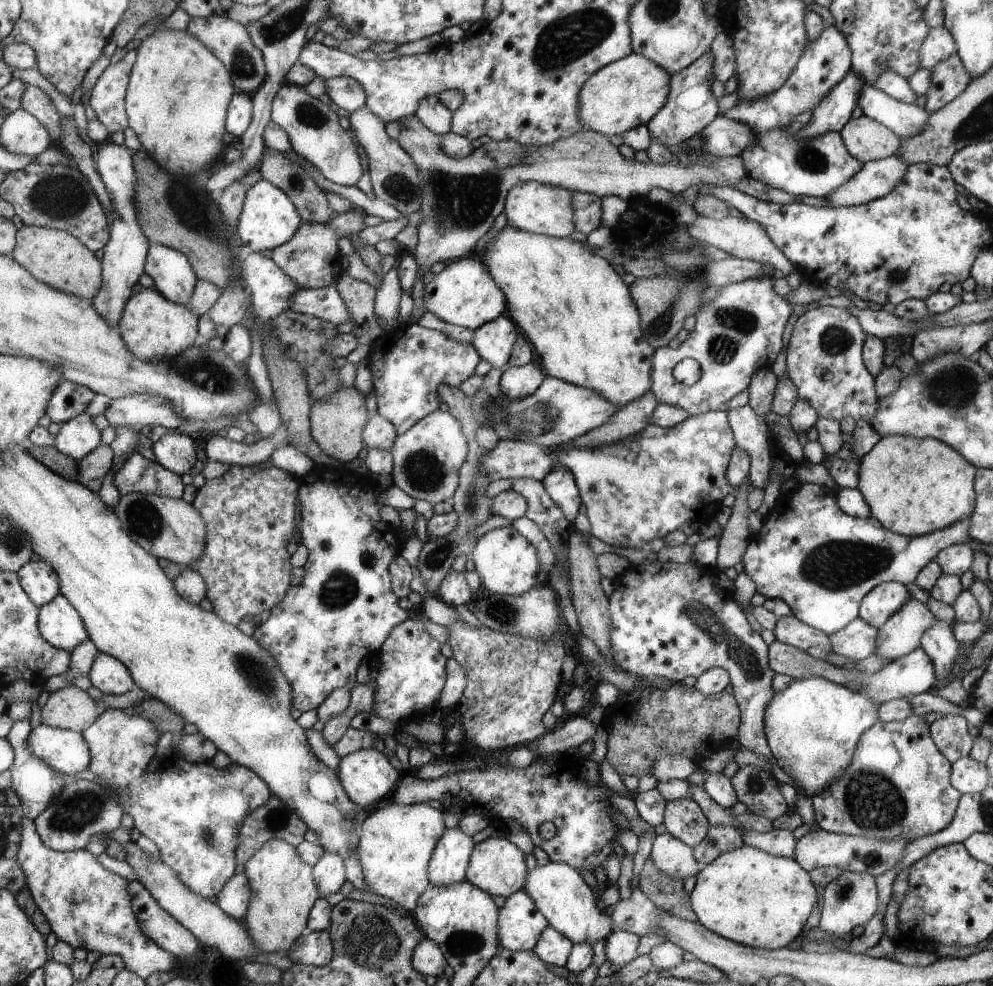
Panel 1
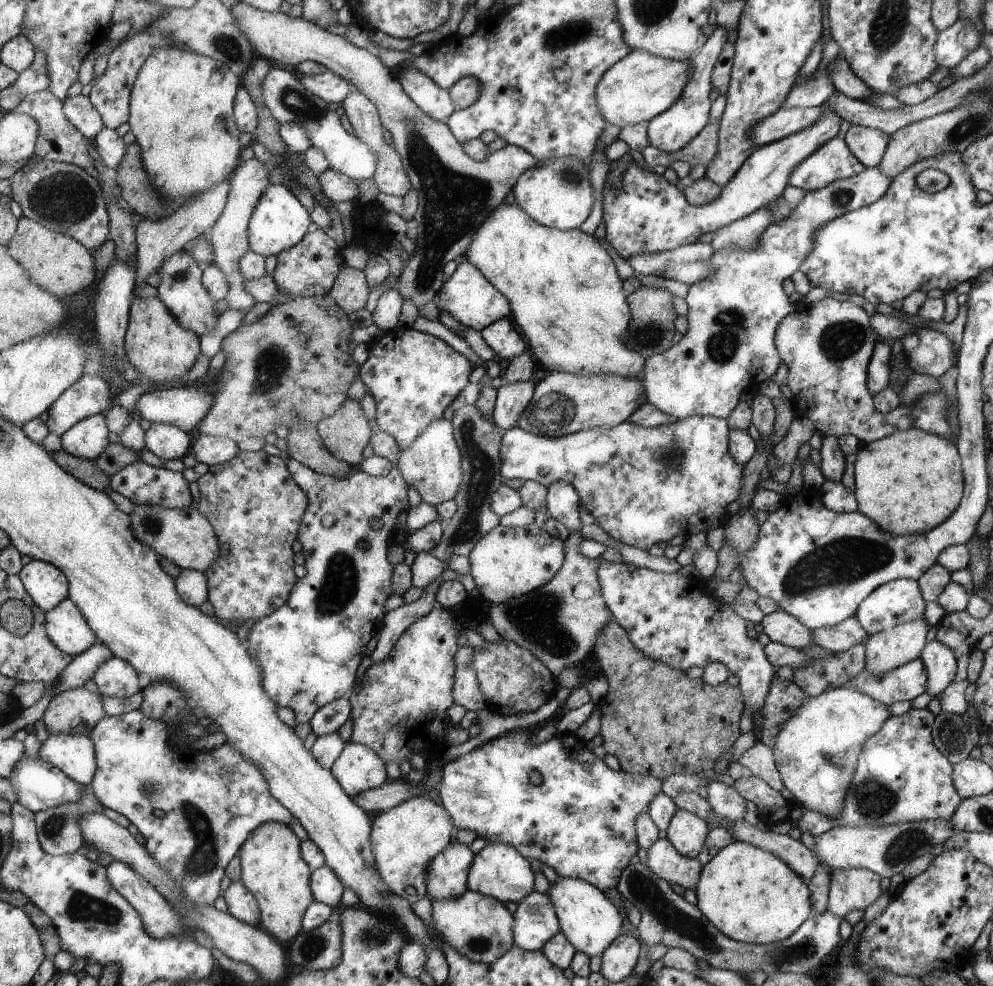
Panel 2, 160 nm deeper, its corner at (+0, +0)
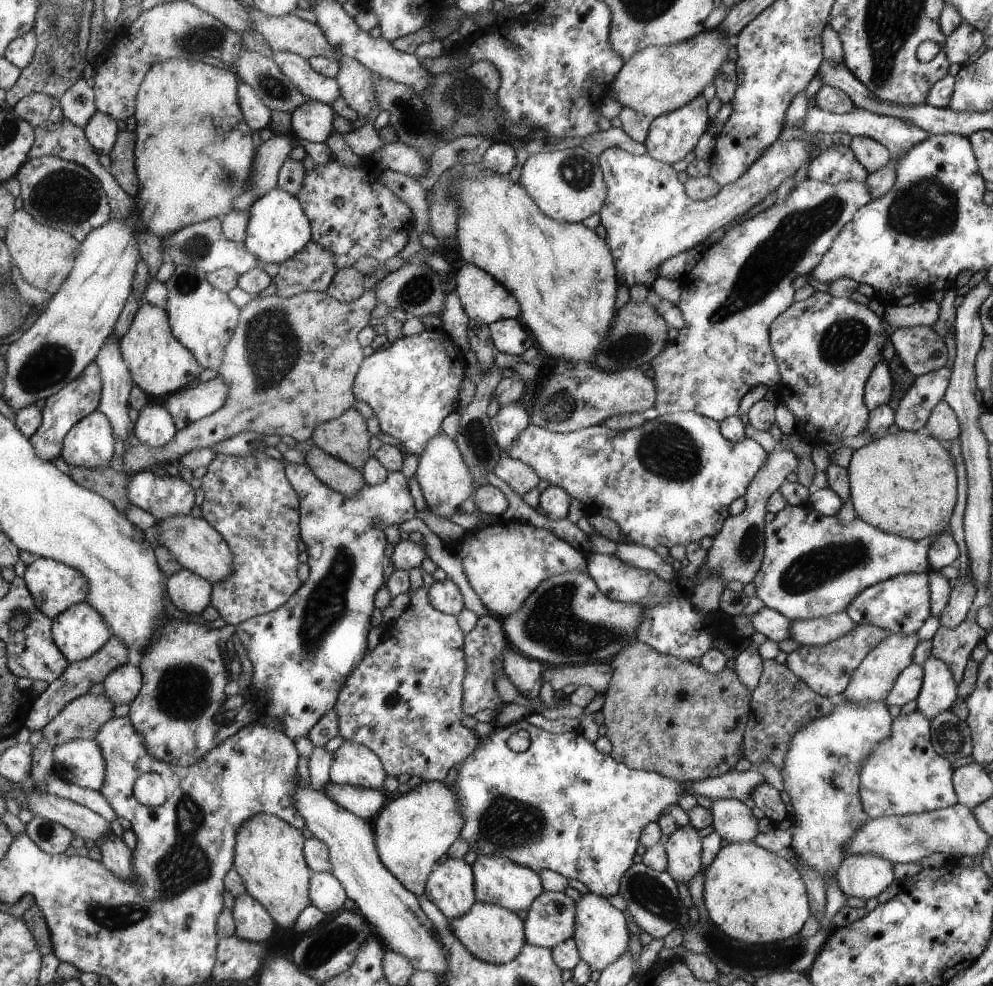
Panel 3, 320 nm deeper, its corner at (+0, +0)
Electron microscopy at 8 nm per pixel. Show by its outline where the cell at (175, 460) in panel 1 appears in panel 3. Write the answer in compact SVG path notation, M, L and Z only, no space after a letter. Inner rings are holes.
M148 403L139 410L134 425L134 434L143 444L152 447L166 447L179 432L173 415L162 405Z

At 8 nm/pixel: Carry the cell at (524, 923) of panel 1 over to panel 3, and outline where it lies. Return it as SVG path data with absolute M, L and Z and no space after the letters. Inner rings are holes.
M543 891L526 910L527 917L523 921L523 930L526 930L527 945L547 947L558 945L574 936L575 901L559 891Z

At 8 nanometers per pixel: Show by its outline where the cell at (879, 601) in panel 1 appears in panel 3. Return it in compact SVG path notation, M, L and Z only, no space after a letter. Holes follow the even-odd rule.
M927 573L895 575L863 589L844 610L854 624L875 625L890 633L916 633L930 615L930 587Z

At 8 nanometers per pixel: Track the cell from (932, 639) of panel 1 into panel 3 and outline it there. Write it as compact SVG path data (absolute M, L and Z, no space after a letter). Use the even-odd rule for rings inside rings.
M929 655L922 666L921 692L915 697L916 709L929 720L950 710L956 699L956 682L948 666Z

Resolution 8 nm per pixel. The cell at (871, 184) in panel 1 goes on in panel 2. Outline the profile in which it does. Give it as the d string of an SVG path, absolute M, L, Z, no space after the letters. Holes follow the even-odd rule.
M866 167L860 173L850 176L849 178L837 179L830 182L829 185L822 186L821 189L815 189L812 191L806 191L803 198L795 204L792 205L794 208L791 217L787 217L785 221L779 221L778 223L769 223L768 227L763 230L759 235L756 245L752 249L732 247L721 247L718 250L714 250L712 255L708 258L708 266L710 267L710 275L707 275L703 280L690 284L687 289L687 294L684 298L686 305L688 306L688 311L686 312L686 319L688 320L688 327L685 334L682 334L682 338L672 344L667 350L661 351L660 353L652 354L645 358L645 364L642 366L640 381L644 384L644 393L646 400L645 402L652 404L659 412L663 414L672 416L674 419L682 419L690 416L709 416L717 417L718 419L726 419L730 416L735 408L735 404L739 402L741 394L745 390L749 391L749 386L753 386L757 382L757 376L761 375L761 370L763 370L763 360L767 360L768 376L772 378L775 368L779 366L779 353L777 347L774 345L774 334L777 332L777 328L786 314L793 312L795 306L792 302L789 302L789 297L783 292L783 287L781 287L781 282L785 278L792 276L792 274L798 270L799 265L807 258L807 255L812 252L814 247L814 234L818 233L818 230L826 225L827 221L834 219L835 217L845 214L847 211L857 210L858 208L870 205L872 202L881 198L883 194L891 184L891 178L884 175L881 170L877 167Z

